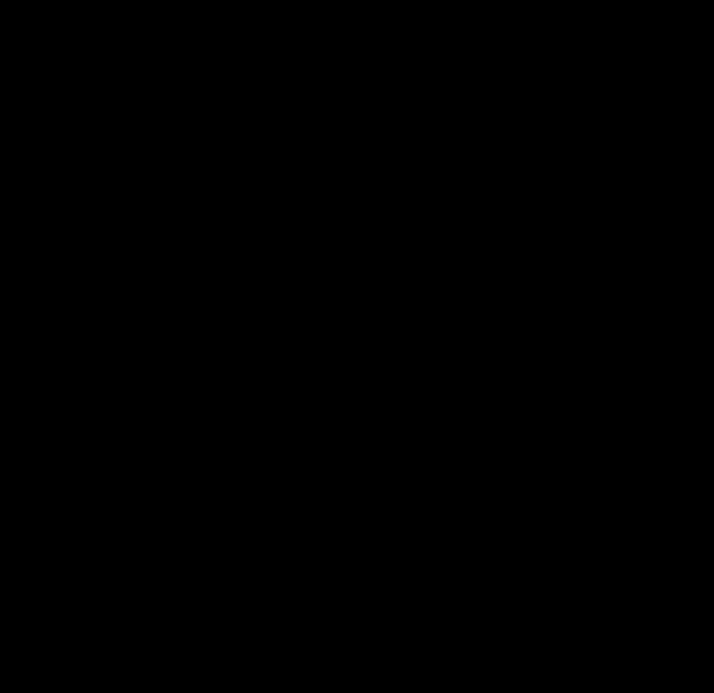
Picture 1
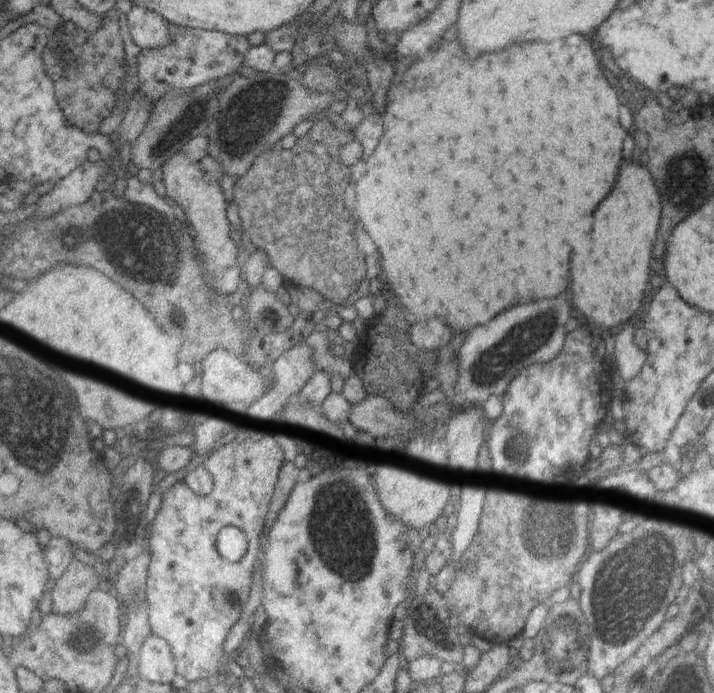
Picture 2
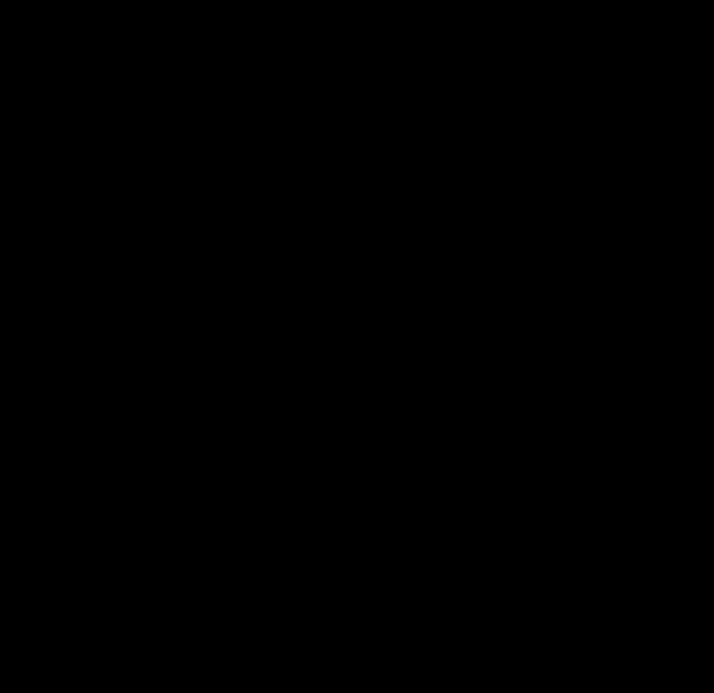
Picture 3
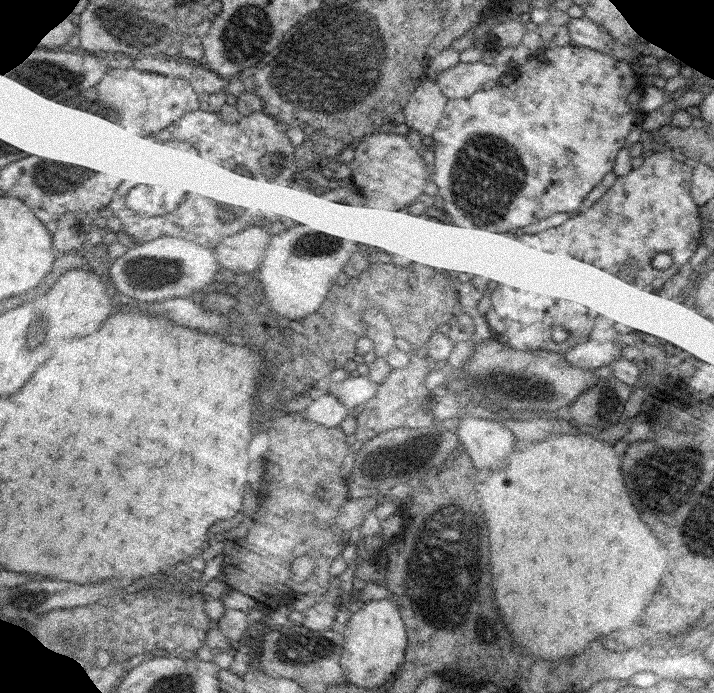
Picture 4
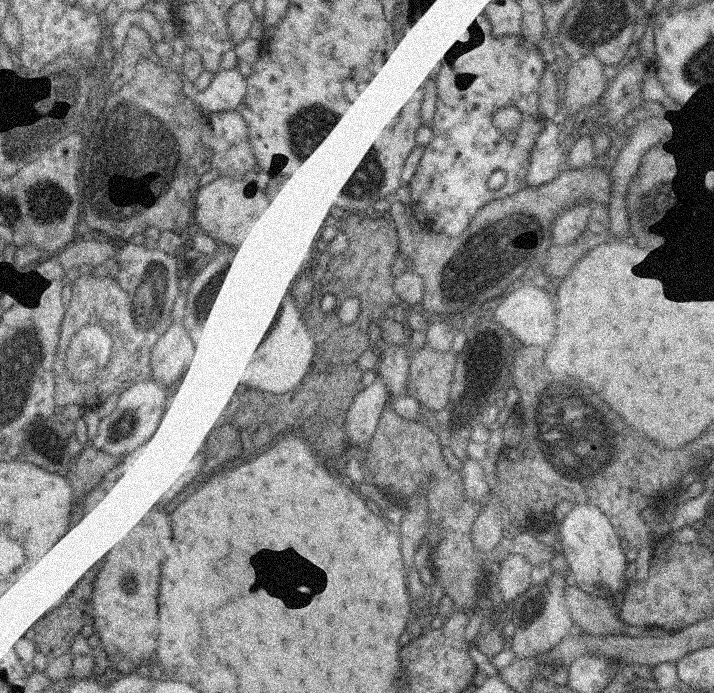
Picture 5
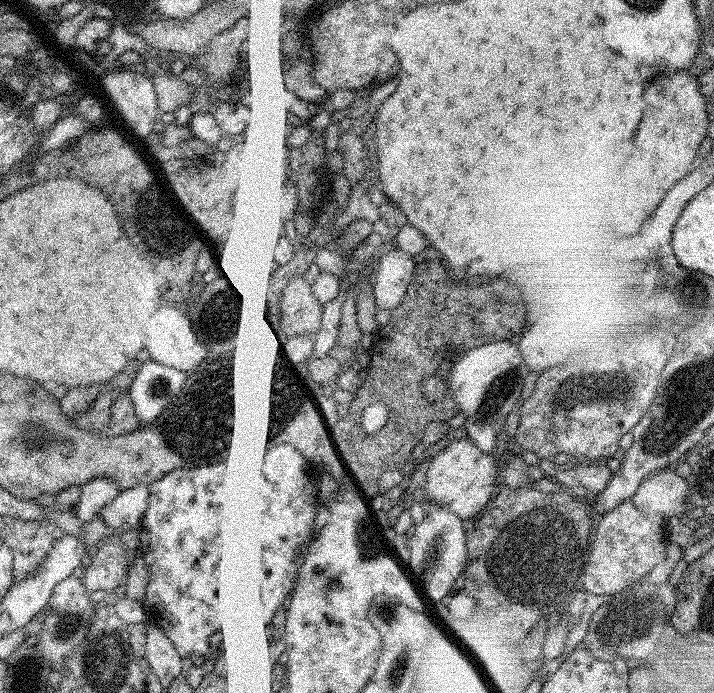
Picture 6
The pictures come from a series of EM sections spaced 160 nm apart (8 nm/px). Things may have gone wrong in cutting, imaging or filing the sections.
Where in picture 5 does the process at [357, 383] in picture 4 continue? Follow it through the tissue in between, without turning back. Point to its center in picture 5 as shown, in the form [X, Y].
[360, 420]

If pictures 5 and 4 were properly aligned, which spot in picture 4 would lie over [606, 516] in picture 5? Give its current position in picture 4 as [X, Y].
[403, 648]

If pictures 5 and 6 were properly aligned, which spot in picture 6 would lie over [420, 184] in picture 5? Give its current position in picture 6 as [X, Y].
[303, 501]

